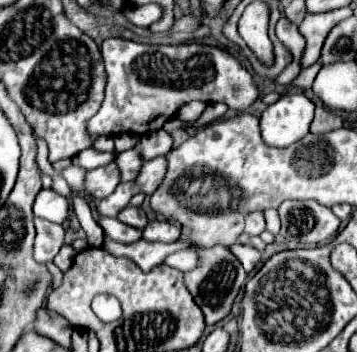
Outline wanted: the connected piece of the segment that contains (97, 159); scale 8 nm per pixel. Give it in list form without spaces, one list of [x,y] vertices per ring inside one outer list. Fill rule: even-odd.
[[[85,149],[81,155],[73,157],[73,165],[79,165],[79,167],[85,167],[85,169],[95,169],[95,167],[101,167],[101,165],[107,165],[115,159],[117,151],[97,151],[97,149]]]

